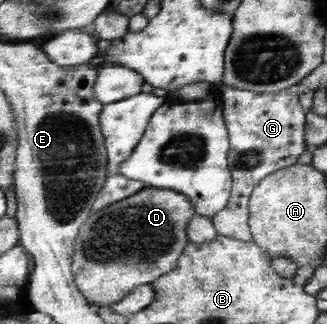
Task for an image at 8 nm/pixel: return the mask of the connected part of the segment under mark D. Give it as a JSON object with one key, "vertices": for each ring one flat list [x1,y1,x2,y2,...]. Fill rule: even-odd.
{"vertices":[[147,186,92,213,75,241,74,278,79,290,94,307,111,307,139,286,171,273,190,244,189,225,197,214,187,195]]}

